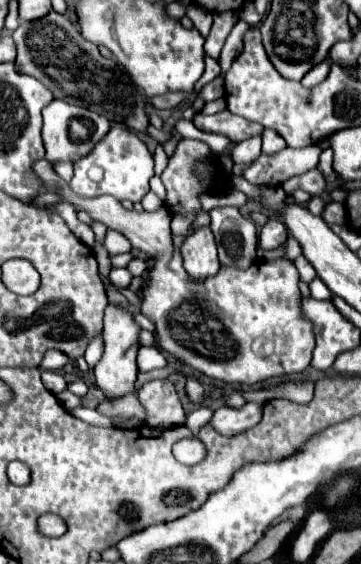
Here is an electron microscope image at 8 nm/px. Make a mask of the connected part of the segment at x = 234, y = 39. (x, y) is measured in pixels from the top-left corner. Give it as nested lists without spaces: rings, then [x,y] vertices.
[[[238,20],[230,32],[230,36],[226,38],[226,44],[222,48],[222,54],[220,54],[220,68],[222,72],[228,72],[232,60],[242,52],[242,40],[244,40],[244,34],[248,32],[248,24],[244,20]]]

